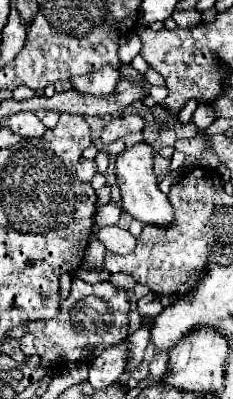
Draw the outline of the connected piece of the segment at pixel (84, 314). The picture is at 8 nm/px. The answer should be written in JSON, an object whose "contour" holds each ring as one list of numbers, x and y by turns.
{"contour":[[72,279,72,289,68,299,62,303,62,311,54,319,44,319,44,321,30,321,28,323,28,333,20,341,20,349,24,355,38,355,42,359,42,365,46,369,56,367,56,365,68,365,68,363,90,363,96,355,100,355,104,349,118,345,128,337,128,295,124,289,116,289,110,281,102,283,84,283,82,279]]}

